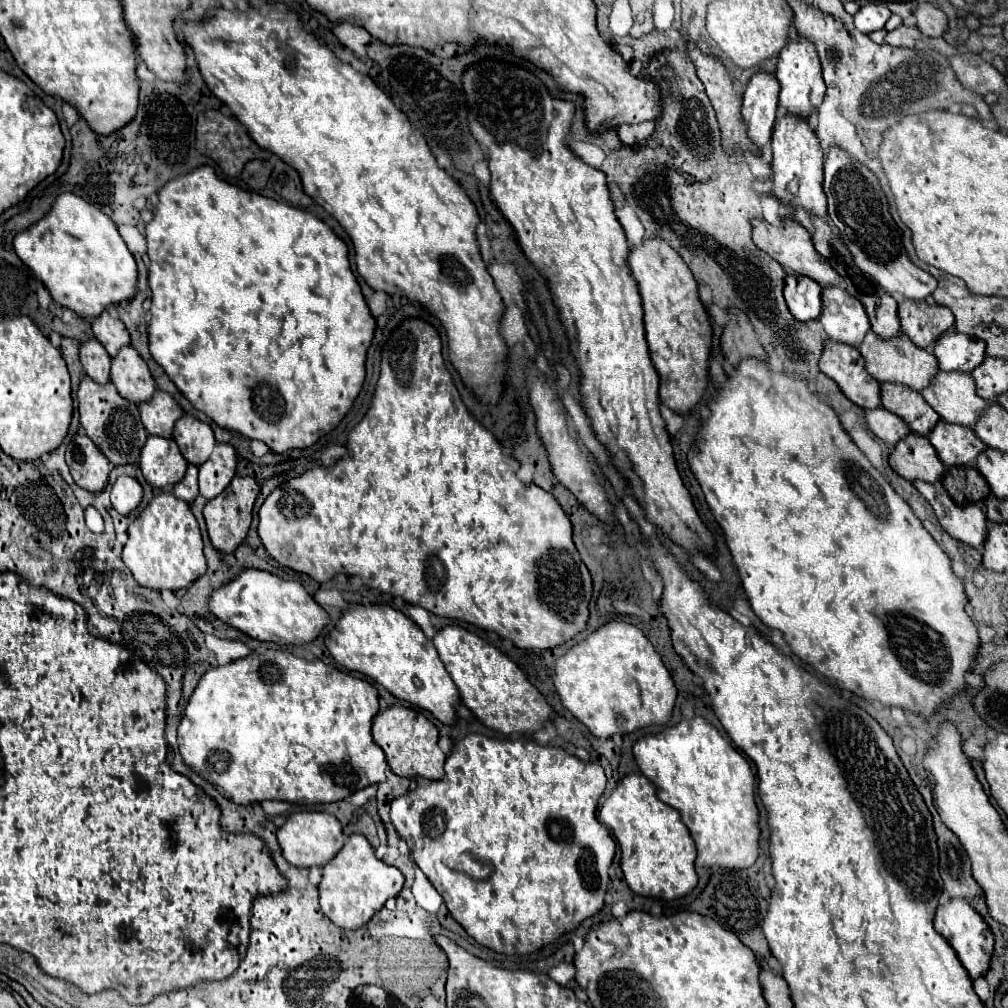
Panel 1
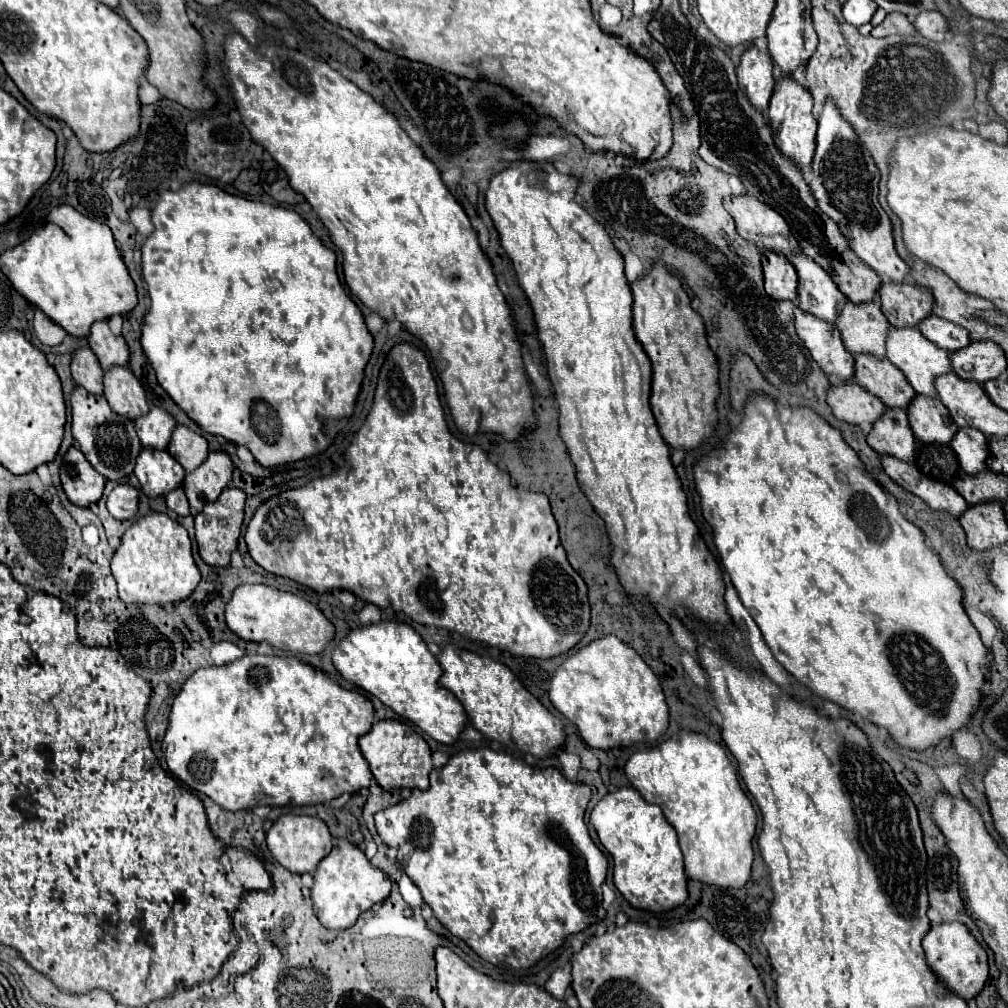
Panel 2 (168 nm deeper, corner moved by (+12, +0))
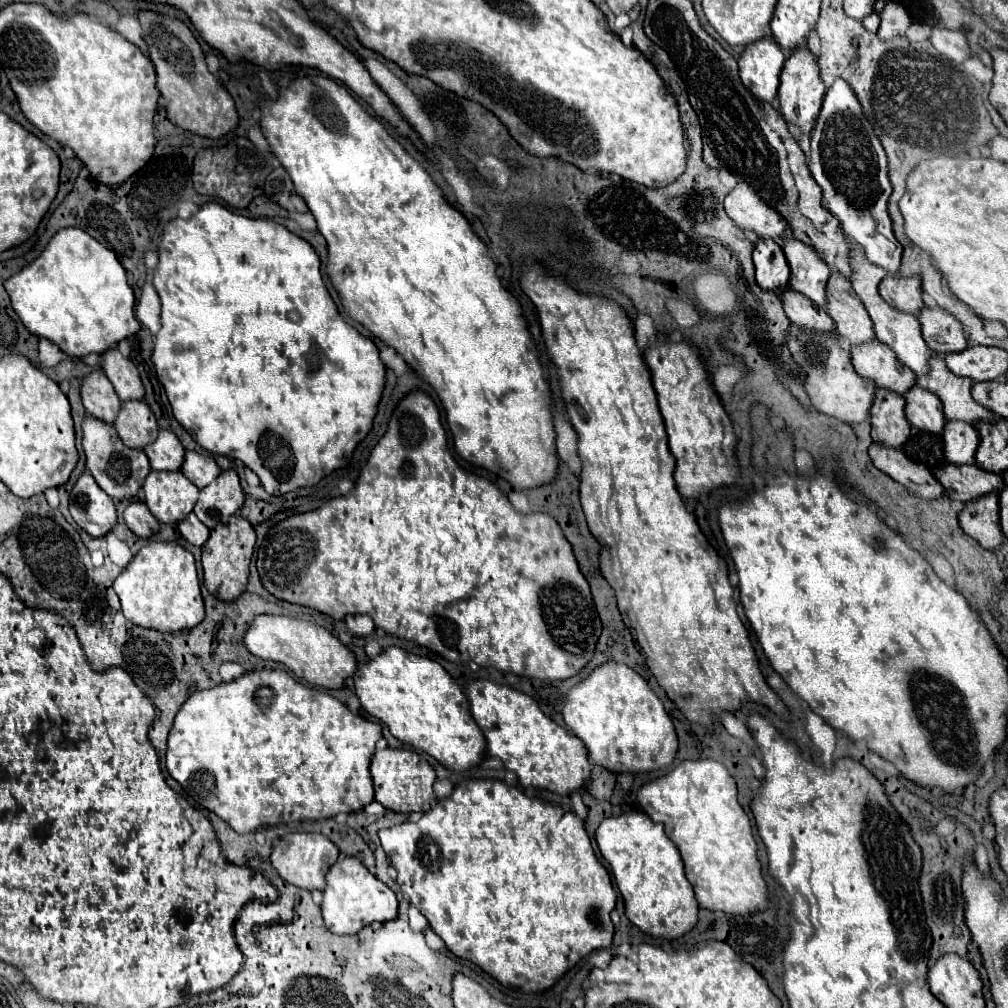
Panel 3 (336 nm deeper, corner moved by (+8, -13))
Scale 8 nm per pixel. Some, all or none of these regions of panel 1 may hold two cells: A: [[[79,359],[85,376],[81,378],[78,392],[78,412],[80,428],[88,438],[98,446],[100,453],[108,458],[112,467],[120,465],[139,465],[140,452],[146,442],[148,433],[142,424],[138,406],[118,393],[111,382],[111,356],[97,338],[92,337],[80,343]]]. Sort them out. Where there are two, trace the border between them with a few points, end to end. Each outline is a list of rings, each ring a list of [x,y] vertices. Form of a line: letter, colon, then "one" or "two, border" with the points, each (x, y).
A: two, border (85, 375), (87, 374), (100, 383), (110, 381)

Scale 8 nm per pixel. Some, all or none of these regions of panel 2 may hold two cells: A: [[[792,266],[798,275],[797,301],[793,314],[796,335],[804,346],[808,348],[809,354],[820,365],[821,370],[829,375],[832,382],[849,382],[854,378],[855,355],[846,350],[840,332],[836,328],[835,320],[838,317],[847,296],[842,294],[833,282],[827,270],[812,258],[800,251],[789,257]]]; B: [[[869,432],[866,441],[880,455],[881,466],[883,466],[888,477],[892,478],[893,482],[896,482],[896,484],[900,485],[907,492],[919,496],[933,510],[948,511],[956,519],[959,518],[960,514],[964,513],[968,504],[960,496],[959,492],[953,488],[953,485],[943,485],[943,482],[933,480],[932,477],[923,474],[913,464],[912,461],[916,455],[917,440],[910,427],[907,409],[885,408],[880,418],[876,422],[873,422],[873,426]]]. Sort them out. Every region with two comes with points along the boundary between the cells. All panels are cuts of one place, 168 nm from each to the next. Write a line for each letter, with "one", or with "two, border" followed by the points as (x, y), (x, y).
A: two, border (796, 303), (806, 312), (834, 323)
B: two, border (880, 455), (891, 454), (911, 462)

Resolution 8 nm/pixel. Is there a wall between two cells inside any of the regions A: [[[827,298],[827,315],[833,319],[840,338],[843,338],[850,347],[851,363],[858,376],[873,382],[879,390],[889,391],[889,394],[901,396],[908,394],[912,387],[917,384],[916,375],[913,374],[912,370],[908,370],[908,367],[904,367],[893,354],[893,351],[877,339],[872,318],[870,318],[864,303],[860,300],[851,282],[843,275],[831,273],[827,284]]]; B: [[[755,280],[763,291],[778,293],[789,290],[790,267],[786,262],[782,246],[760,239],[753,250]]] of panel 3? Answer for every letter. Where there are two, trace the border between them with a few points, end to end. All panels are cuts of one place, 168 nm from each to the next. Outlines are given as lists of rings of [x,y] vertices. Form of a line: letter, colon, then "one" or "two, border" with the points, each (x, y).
A: two, border (876, 339), (874, 338), (862, 345), (852, 345), (850, 347)
B: one

